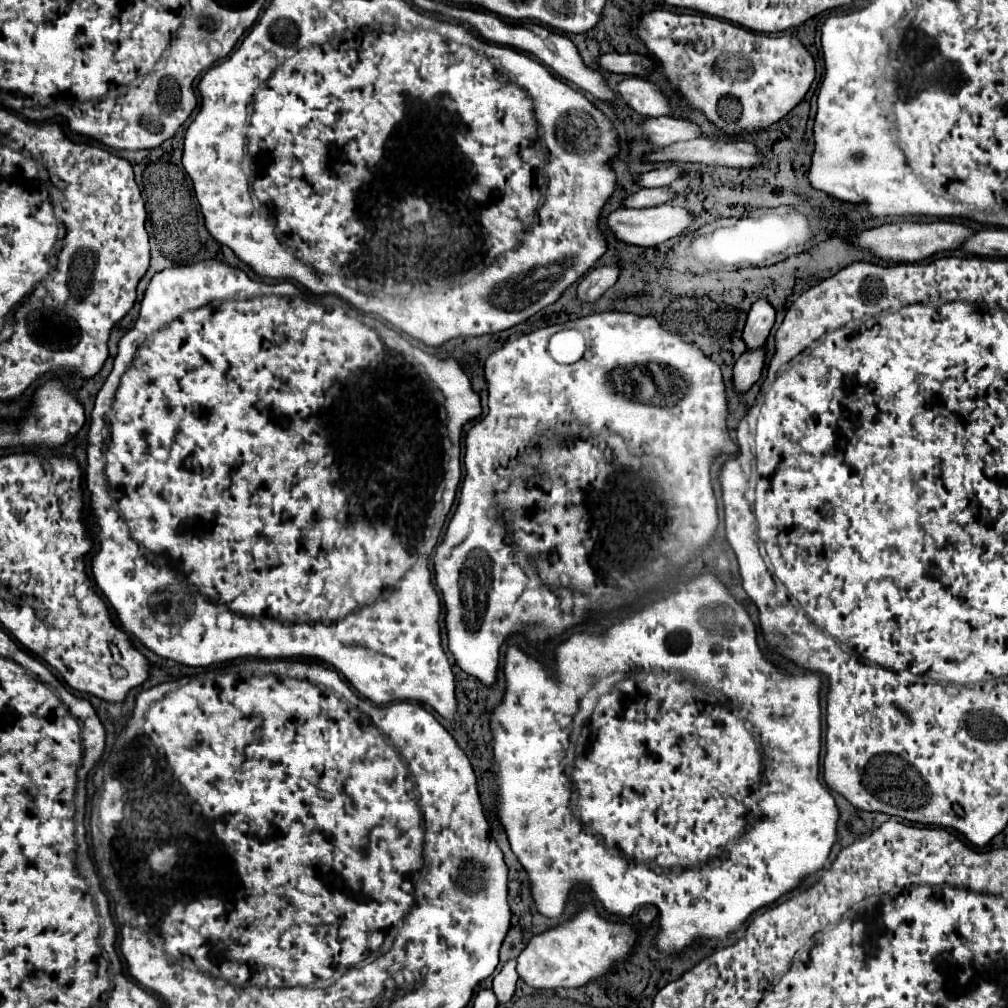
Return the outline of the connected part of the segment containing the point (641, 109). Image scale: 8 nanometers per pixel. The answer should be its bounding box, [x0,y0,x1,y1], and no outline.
[618,78,668,116]

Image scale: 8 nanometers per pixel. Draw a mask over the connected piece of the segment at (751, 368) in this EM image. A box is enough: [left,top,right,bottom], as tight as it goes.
[734,348,766,394]

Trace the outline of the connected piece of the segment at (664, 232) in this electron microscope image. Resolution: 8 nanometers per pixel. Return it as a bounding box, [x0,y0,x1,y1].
[606,204,692,246]

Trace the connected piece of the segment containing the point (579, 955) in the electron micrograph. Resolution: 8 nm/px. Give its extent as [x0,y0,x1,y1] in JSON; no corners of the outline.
[518,906,636,988]

